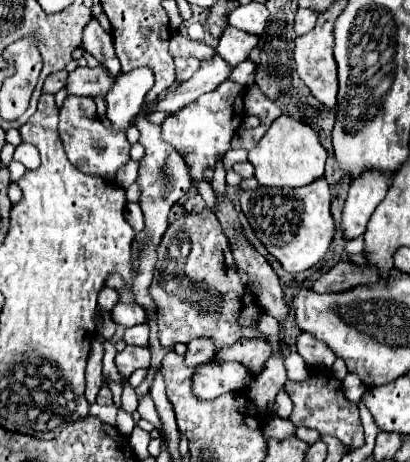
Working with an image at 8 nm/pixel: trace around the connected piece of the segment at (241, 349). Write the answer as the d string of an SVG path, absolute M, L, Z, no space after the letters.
M242 338L242 342L238 342L234 346L226 346L226 350L220 350L216 354L216 360L240 362L240 364L250 366L254 370L254 374L258 374L270 354L272 354L272 348L266 340L262 340L262 338L244 340Z

